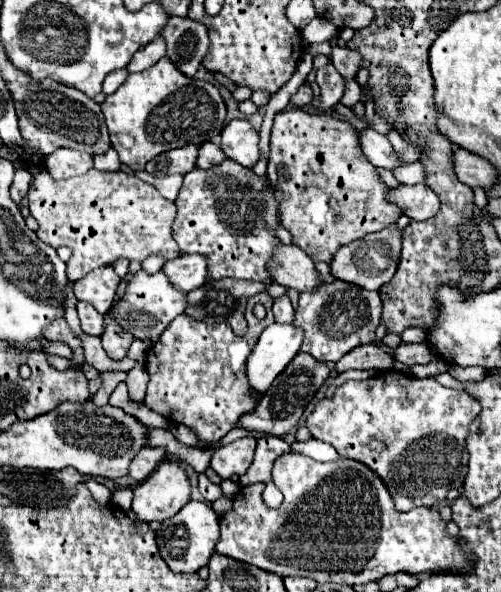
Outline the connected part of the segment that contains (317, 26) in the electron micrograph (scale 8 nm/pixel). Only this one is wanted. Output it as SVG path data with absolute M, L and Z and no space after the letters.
M314 18L304 30L302 34L306 36L306 40L310 44L318 44L318 42L326 42L326 40L332 40L332 38L338 38L340 36L340 30L338 26L330 24L326 18Z

